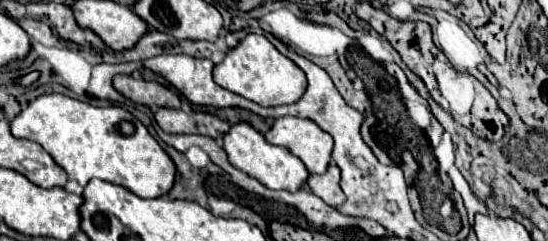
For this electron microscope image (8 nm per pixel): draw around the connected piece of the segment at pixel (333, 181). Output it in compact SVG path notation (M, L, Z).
M335 162L329 164L325 174L309 176L307 184L309 184L311 192L317 194L329 206L341 206L345 202L345 194L343 194L341 186L339 186L339 168L337 168Z

